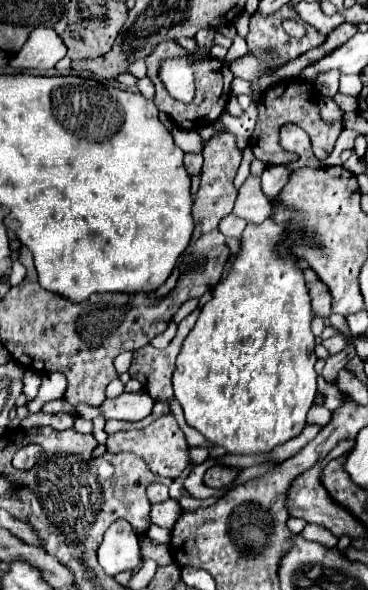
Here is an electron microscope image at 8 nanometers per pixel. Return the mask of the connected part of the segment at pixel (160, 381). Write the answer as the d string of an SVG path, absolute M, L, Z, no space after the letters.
M194 310L186 320L178 324L178 332L174 340L164 350L156 350L150 344L134 352L134 360L130 366L130 376L142 382L146 392L154 400L168 400L172 398L172 374L176 368L176 356L180 354L182 342L192 330L194 322L198 318L198 310Z

